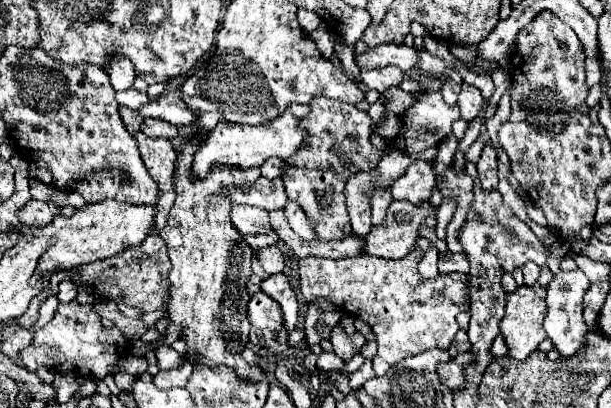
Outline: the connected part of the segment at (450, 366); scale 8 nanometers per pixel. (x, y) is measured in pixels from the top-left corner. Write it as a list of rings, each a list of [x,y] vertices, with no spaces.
[[[463,353],[457,355],[455,359],[441,363],[439,365],[439,379],[443,385],[447,385],[447,389],[461,389],[467,387],[467,377],[465,377],[465,369],[467,365],[473,361],[471,353]]]

